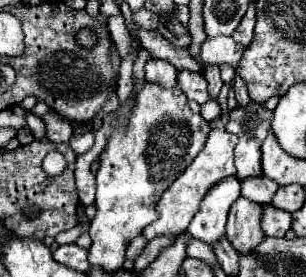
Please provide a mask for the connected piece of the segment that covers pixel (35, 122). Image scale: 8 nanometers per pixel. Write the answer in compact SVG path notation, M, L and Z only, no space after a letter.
M25 113L25 119L27 119L27 127L31 127L31 131L33 131L33 137L35 139L41 139L41 137L45 137L45 129L43 129L43 123L41 123L41 119L39 117L35 117L33 113Z

